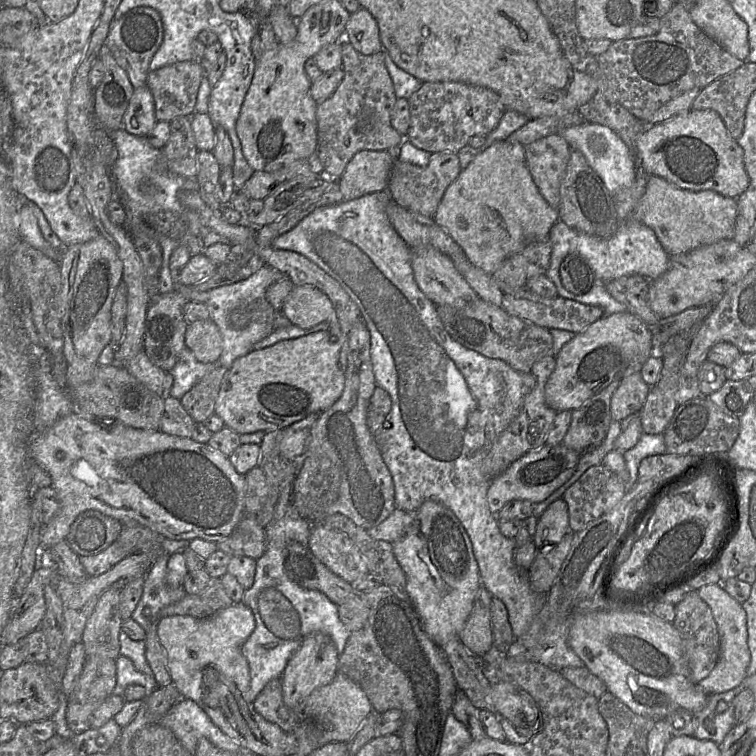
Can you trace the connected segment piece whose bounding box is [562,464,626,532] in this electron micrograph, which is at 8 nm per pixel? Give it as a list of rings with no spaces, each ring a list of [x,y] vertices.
[[[600,464],[589,467],[563,494],[567,503],[570,531],[578,532],[615,507],[626,494],[626,484],[609,468]]]

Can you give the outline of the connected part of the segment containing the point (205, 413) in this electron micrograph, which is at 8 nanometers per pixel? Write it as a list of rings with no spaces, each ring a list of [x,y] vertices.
[[[217,367],[206,374],[180,399],[181,404],[196,423],[203,423],[214,414],[215,401],[226,369]]]

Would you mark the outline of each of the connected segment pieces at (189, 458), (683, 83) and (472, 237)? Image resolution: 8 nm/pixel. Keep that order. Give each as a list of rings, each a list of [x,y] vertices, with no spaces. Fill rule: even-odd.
[[[71,413],[58,420],[48,430],[41,433],[33,432],[32,434],[29,443],[29,452],[36,463],[49,473],[52,480],[51,487],[55,489],[60,498],[59,510],[48,523],[42,526],[39,562],[49,561],[49,549],[55,544],[64,541],[76,517],[89,509],[100,511],[121,522],[136,522],[158,532],[163,538],[173,540],[191,541],[196,538],[201,538],[218,543],[227,538],[234,531],[244,515],[246,479],[245,475],[236,471],[228,456],[211,448],[207,443],[200,443],[192,438],[169,435],[161,430],[138,429],[125,424],[118,424],[114,427],[106,427],[106,425],[109,424],[101,423],[101,420],[88,420],[78,414]]]
[[[677,1],[671,10],[660,18],[660,21],[660,29],[655,34],[614,41],[605,52],[597,56],[599,67],[619,103],[641,121],[651,118],[660,107],[672,99],[692,89],[703,89],[744,63],[700,29],[683,3]]]
[[[509,140],[496,141],[474,155],[446,189],[433,219],[462,248],[474,266],[489,274],[527,244],[546,240],[552,226],[560,220],[557,209],[543,198],[533,181],[526,164],[524,146]]]

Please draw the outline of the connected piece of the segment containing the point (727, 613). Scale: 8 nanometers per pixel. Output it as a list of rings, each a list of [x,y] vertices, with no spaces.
[[[720,584],[703,586],[697,590],[697,593],[710,607],[720,639],[717,663],[710,674],[698,685],[708,695],[723,693],[741,685],[750,663],[746,612],[742,604],[730,596]]]

